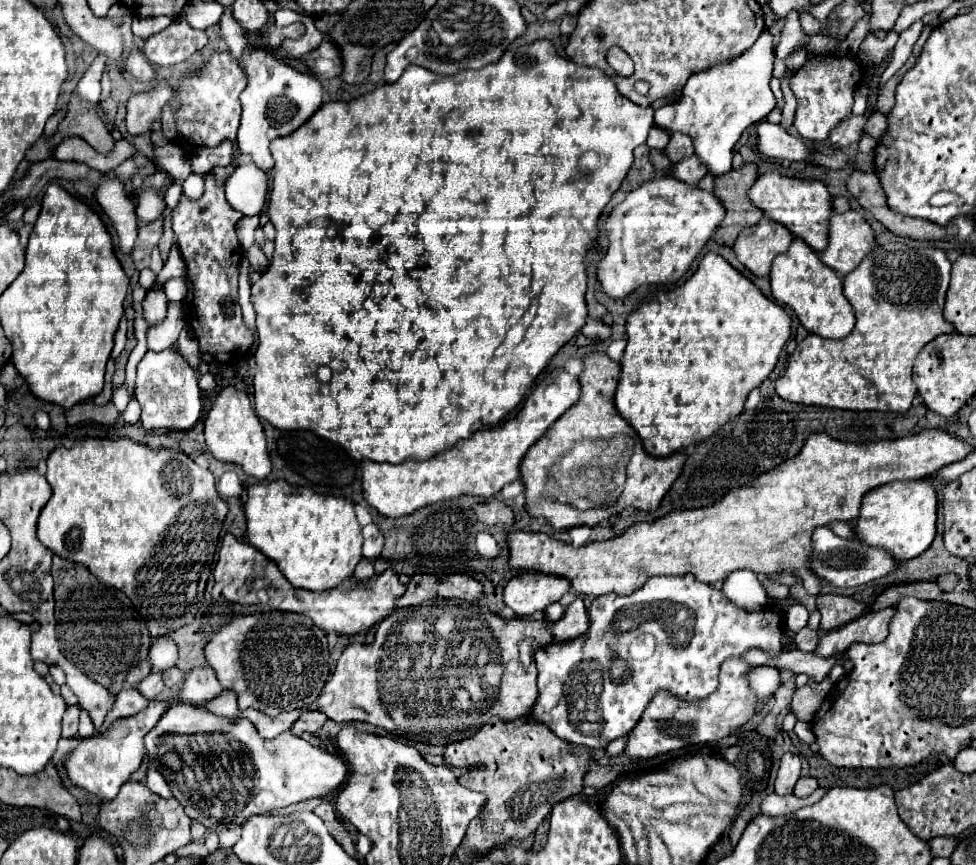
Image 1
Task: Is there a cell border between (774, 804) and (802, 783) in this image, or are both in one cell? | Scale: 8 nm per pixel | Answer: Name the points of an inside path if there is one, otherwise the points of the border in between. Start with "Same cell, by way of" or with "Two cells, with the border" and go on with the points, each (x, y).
Two cells, with the border (792, 795), (797, 796), (797, 798), (805, 799), (811, 797), (820, 787)

